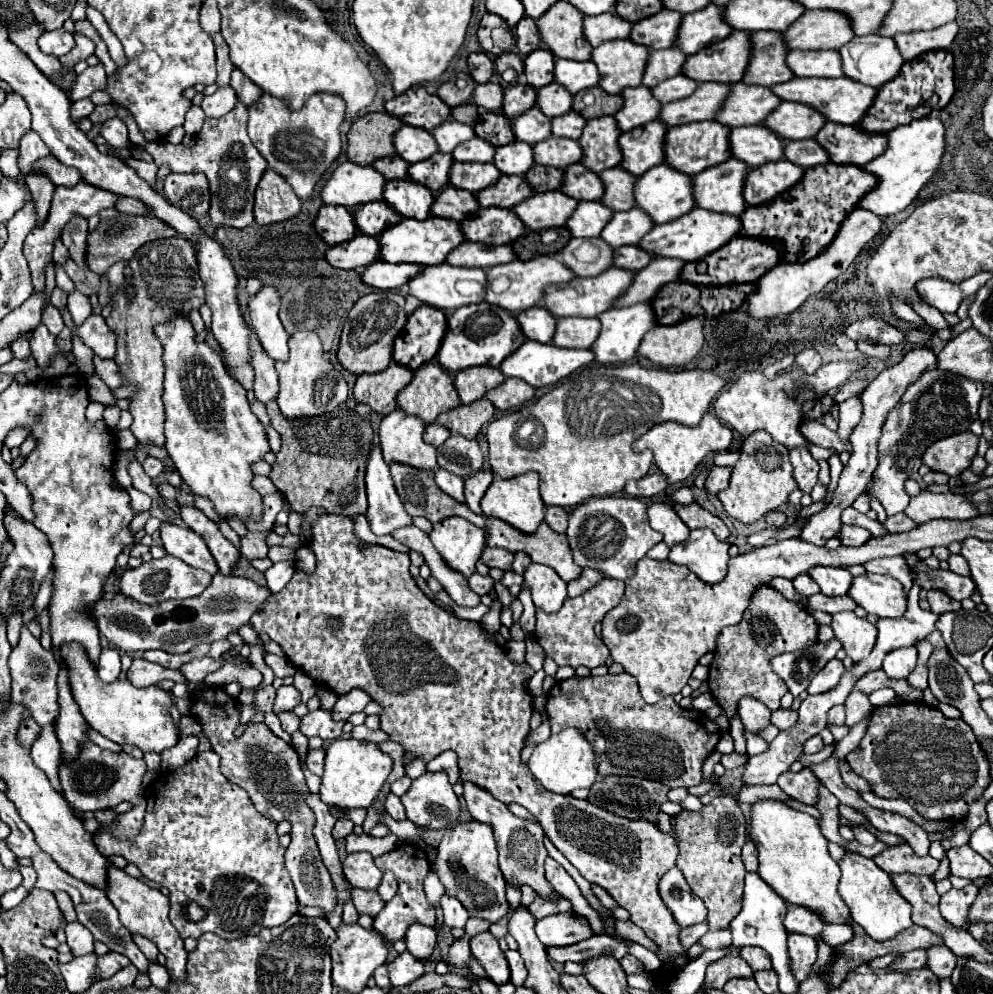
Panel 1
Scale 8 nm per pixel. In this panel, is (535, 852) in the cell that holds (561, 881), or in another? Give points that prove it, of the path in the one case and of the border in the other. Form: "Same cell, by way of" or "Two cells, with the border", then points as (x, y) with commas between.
Two cells, with the border (549, 856), (545, 860), (545, 876), (550, 885), (562, 895), (562, 898)

